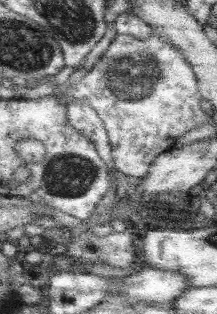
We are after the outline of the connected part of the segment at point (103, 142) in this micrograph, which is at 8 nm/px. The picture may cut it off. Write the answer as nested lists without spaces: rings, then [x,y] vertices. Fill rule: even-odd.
[[[72,100],[68,104],[68,124],[66,126],[74,128],[76,132],[92,140],[94,146],[98,148],[100,158],[106,162],[106,166],[110,166],[110,170],[116,168],[112,162],[112,146],[110,146],[110,136],[106,132],[106,126],[88,102]]]

